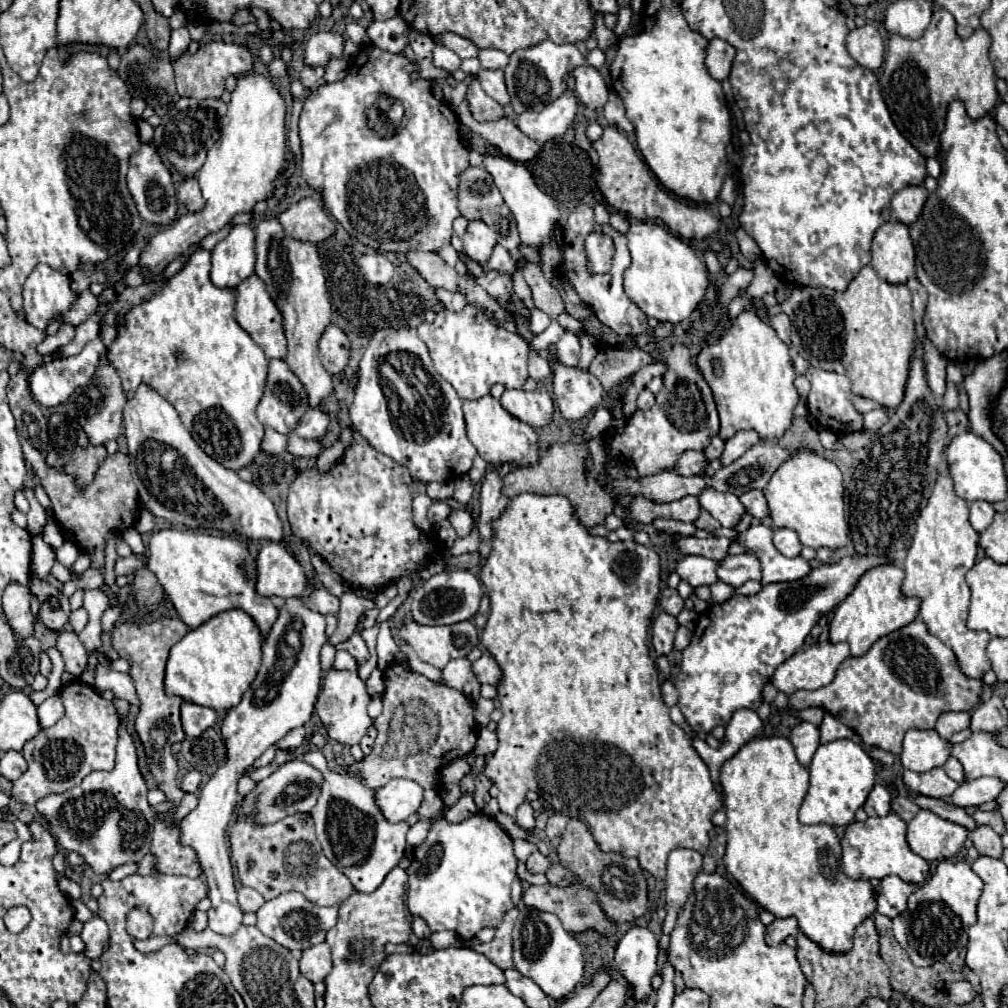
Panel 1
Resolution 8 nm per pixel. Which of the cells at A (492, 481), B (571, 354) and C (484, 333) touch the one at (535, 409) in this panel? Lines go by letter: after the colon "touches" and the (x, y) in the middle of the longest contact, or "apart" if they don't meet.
A: apart
B: apart
C: touches (513, 388)

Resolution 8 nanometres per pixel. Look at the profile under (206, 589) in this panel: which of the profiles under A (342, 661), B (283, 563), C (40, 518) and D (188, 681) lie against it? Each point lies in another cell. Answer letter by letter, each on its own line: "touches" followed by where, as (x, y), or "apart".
A: apart
B: touches (256, 578)
C: apart
D: touches (233, 609)

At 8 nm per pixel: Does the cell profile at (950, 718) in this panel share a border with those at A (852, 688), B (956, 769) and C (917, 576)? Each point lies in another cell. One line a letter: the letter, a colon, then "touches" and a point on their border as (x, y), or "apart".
A: touches (949, 711)
B: apart
C: apart

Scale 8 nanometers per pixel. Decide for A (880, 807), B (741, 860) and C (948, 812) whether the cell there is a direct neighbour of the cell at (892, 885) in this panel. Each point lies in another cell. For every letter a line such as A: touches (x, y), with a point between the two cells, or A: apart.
A: apart
B: touches (875, 900)
C: apart

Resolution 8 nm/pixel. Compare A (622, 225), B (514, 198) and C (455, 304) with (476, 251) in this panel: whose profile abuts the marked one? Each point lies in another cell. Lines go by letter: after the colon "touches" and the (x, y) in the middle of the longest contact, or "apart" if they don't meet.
A: apart
B: apart
C: apart

